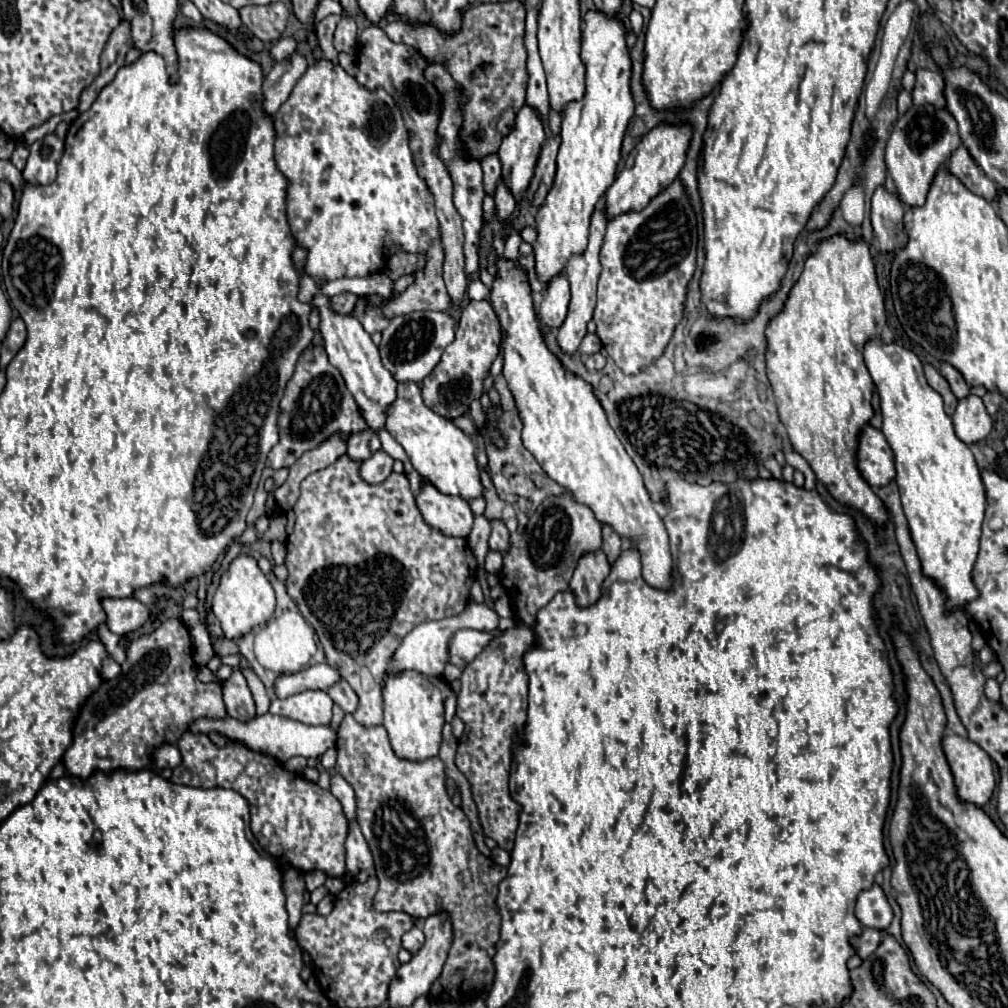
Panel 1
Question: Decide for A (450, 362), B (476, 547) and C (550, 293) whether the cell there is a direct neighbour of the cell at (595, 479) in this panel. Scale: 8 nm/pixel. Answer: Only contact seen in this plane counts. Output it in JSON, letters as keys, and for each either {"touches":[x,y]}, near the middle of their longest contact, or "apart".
{"A":{"touches":[498,321]},"B":"apart","C":{"touches":[538,319]}}

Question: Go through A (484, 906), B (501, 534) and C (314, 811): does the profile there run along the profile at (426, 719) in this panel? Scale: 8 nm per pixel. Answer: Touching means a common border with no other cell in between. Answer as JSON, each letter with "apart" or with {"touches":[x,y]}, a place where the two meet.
{"A":{"touches":[401,757]},"B":"apart","C":"apart"}

